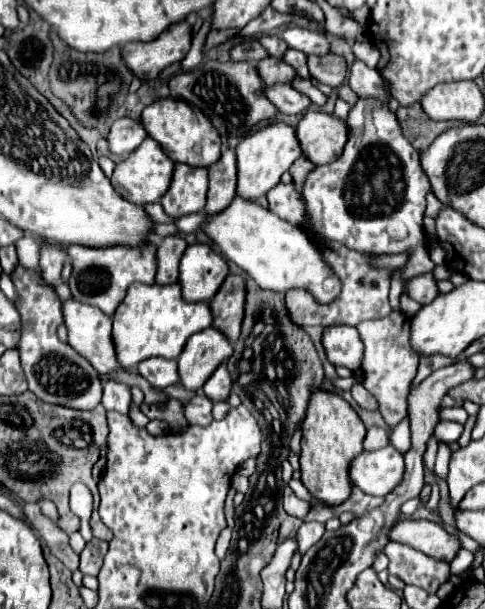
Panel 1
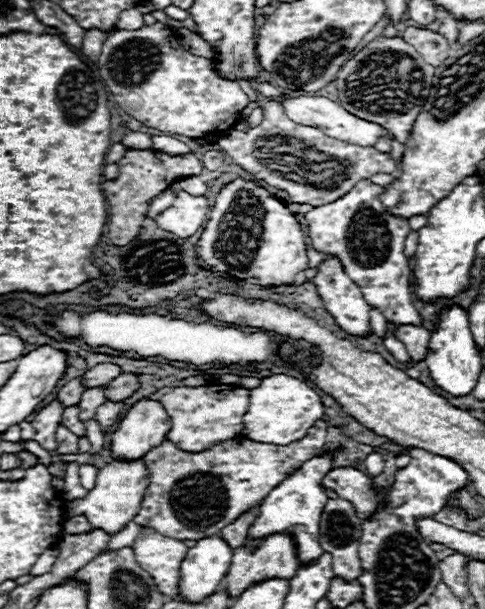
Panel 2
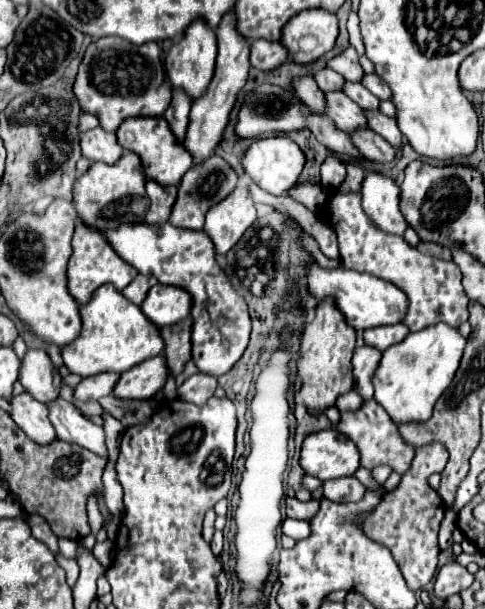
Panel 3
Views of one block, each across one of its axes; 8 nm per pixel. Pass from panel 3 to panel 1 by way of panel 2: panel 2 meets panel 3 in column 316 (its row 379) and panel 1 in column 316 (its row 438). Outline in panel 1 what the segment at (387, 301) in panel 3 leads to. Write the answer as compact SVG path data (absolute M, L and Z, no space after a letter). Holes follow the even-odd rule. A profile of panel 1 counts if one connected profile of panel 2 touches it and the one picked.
M236 196L228 208L208 216L200 230L230 262L252 276L260 288L288 292L292 286L300 286L310 290L320 304L328 304L340 294L340 280L326 266L320 252L308 242L306 234L252 200Z

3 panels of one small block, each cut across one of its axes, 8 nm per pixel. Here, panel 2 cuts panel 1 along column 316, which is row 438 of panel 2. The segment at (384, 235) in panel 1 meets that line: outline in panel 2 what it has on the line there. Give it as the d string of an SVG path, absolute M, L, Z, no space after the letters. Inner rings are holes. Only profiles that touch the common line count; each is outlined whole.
M206 384L198 388L172 388L158 398L170 416L170 432L166 438L186 452L204 452L214 444L226 442L242 434L242 416L246 414L250 390L232 384Z

